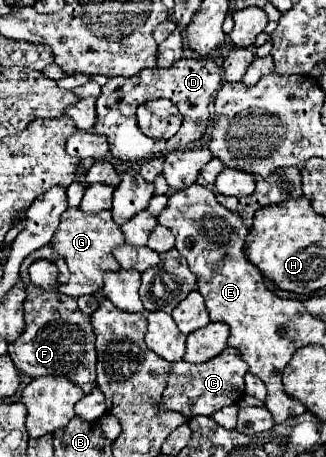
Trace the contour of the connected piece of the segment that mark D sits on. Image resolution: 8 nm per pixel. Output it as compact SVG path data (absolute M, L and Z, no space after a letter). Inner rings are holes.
M181 58L171 68L141 70L141 74L135 74L133 78L109 78L107 84L101 86L101 96L97 98L95 132L107 136L109 150L115 158L129 160L129 162L149 160L163 152L185 148L187 144L199 140L205 134L209 116L211 116L209 104L213 102L219 88L221 88L221 68L209 58ZM153 98L169 98L185 116L185 122L179 134L167 142L147 138L139 130L135 120L137 106Z

